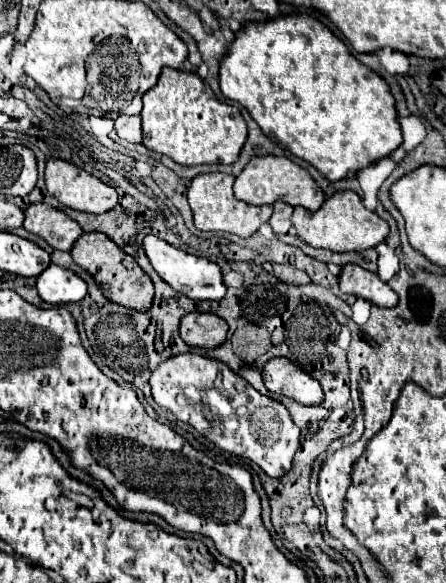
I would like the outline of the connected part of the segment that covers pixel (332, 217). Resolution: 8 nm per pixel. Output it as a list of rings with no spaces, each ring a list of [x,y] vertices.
[[[351,189],[333,193],[329,199],[325,199],[321,209],[317,209],[317,211],[295,207],[295,211],[293,211],[293,227],[297,229],[297,235],[305,243],[309,243],[313,247],[337,251],[337,253],[363,251],[363,249],[375,247],[375,245],[383,243],[387,233],[389,233],[387,221],[383,221],[377,213],[367,211],[363,201],[359,199],[359,195],[355,191],[351,191]]]

